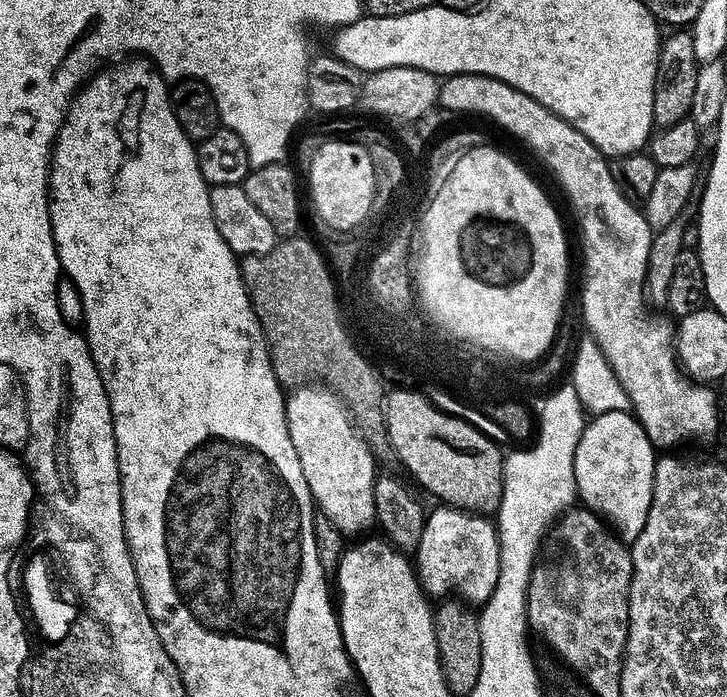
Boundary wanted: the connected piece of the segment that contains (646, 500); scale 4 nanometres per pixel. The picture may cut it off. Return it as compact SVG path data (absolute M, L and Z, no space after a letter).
M604 413L592 421L575 452L577 493L589 511L612 523L624 543L633 544L646 528L653 504L656 447L633 413Z

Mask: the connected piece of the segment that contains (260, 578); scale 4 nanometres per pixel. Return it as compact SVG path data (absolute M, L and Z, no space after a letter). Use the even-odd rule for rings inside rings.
M204 436L196 448L188 448L188 456L180 460L180 468L176 468L176 476L172 476L172 488L168 488L168 500L164 500L164 553L168 555L168 573L170 587L176 592L176 600L180 600L180 608L208 632L208 636L216 636L216 640L240 640L240 644L260 644L260 648L272 648L272 652L280 652L280 656L288 656L288 628L292 628L292 604L296 604L296 592L300 592L300 580L304 580L304 508L300 508L300 500L296 500L296 492L292 492L292 484L288 484L288 476L280 472L280 464L264 452L264 448L256 448L256 444L248 444L248 440L232 440L232 436Z

